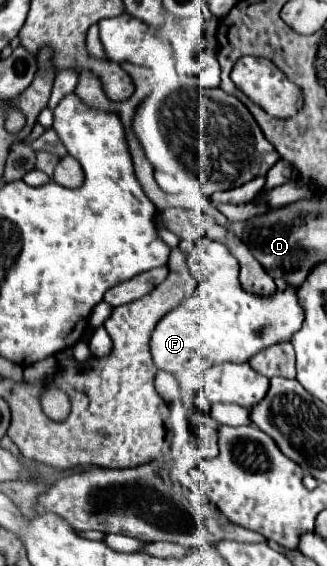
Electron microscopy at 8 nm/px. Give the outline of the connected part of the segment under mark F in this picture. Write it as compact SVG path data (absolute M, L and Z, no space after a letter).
M200 238L186 258L188 258L188 268L194 274L198 286L190 298L182 300L180 306L176 306L172 312L168 312L156 324L150 346L152 346L152 356L154 356L156 366L160 370L170 372L180 382L182 392L186 396L192 396L202 390L202 384L204 384L202 378L210 366L214 366L218 362L226 362L226 360L228 362L246 362L254 354L258 354L274 344L290 342L292 336L302 328L304 308L300 306L298 296L296 296L298 286L288 284L284 292L276 290L272 296L256 296L256 294L242 290L242 286L238 282L238 260L228 252L228 248L222 242L216 242L210 238Z

